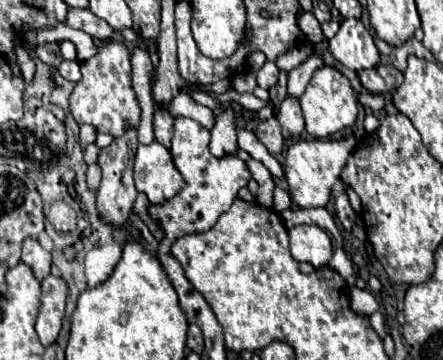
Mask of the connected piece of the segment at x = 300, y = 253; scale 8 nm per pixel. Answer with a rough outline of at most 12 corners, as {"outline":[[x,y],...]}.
{"outline":[[302,224],[290,232],[294,260],[326,266],[332,242],[324,228]]}

